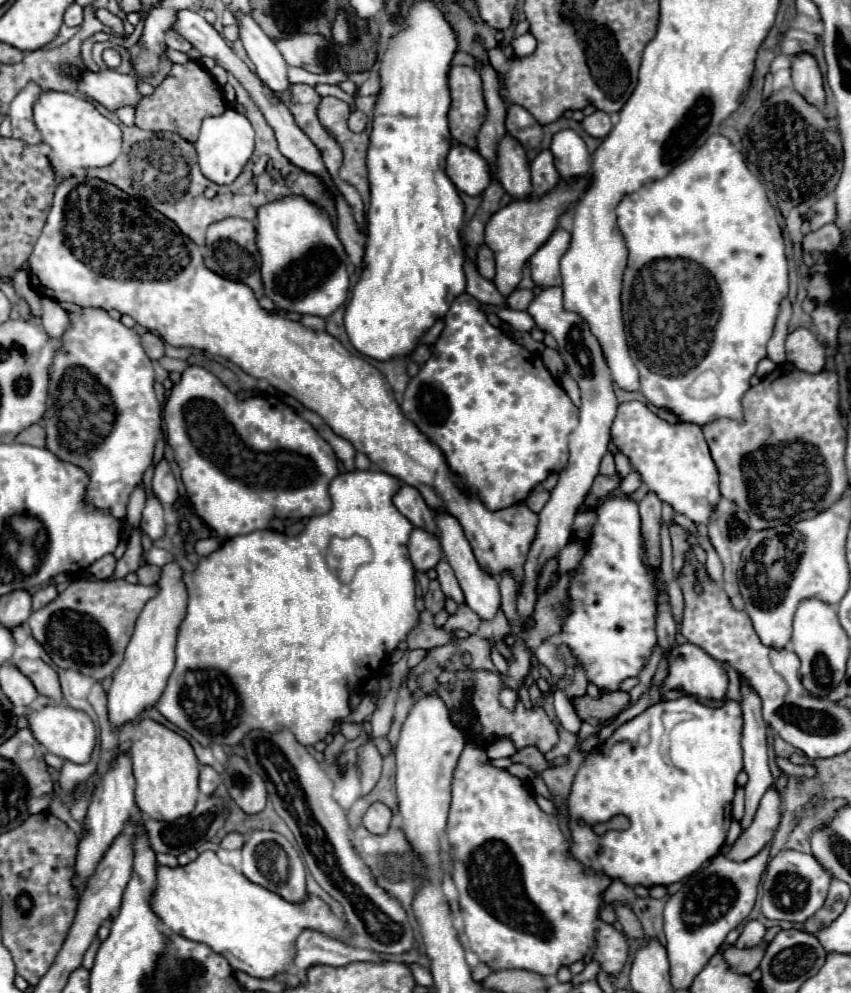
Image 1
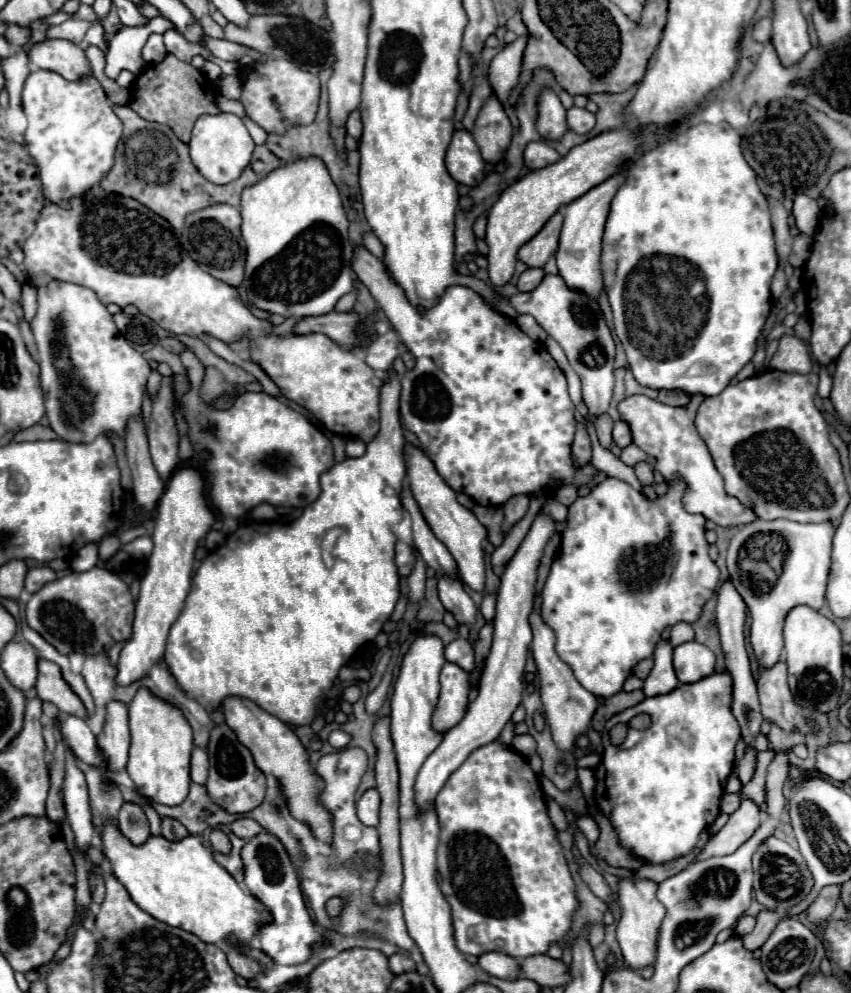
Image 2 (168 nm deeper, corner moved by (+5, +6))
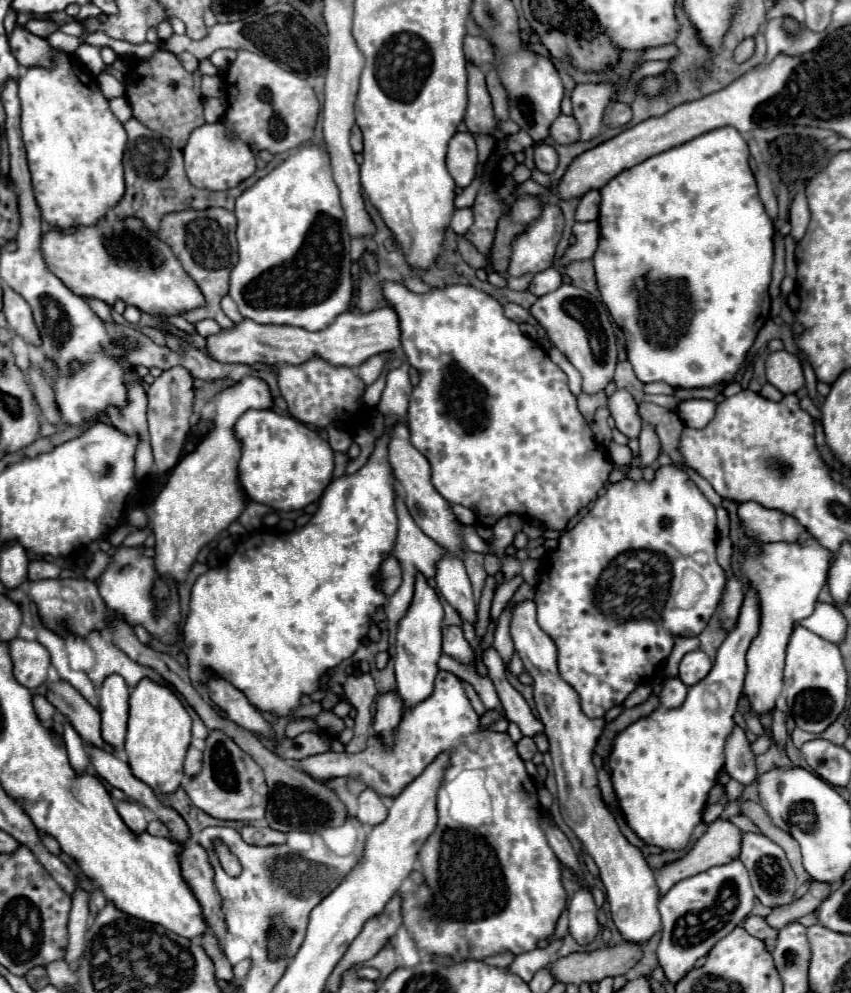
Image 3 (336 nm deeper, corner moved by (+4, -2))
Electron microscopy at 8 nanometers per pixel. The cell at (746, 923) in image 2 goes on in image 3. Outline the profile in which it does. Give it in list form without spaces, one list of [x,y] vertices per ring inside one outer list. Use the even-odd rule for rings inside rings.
[[[749,916],[749,918],[745,918],[743,928],[745,928],[751,936],[755,936],[755,938],[759,938],[759,940],[775,940],[775,936],[777,936],[777,932],[767,926],[765,918],[759,918],[759,916]]]

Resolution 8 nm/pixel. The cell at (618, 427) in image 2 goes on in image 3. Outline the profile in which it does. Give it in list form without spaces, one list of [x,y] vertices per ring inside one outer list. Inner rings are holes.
[[[617,390],[609,400],[609,410],[611,410],[611,416],[617,424],[617,430],[621,434],[625,434],[629,440],[631,438],[637,438],[639,432],[641,432],[641,418],[637,414],[637,402],[633,400],[633,396],[625,390]]]

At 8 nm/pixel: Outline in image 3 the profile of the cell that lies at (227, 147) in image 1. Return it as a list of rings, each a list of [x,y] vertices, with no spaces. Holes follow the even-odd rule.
[[[221,120],[195,128],[191,132],[187,146],[183,148],[183,156],[185,156],[185,170],[191,184],[205,190],[235,188],[241,180],[249,178],[257,170],[255,152],[241,138],[229,136],[229,128]]]

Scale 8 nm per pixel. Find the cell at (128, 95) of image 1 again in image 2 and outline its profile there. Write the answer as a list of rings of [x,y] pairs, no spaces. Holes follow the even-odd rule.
[[[60,38],[44,40],[44,42],[30,46],[28,60],[36,68],[58,72],[66,80],[78,80],[82,76],[92,74],[84,50],[76,46],[74,42],[60,40]]]

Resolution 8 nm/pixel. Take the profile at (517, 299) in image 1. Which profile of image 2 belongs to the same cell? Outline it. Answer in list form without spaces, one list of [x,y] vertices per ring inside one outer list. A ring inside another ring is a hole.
[[[528,268],[520,278],[518,278],[518,290],[520,292],[530,292],[534,290],[544,278],[544,270],[542,268]]]

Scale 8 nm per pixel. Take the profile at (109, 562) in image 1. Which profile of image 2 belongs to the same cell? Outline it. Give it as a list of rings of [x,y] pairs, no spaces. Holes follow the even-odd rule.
[[[110,534],[110,536],[106,536],[100,544],[98,544],[98,552],[100,552],[100,558],[102,560],[108,560],[108,558],[112,558],[116,552],[118,552],[118,548],[120,548],[120,540],[118,540],[118,536],[116,534]]]

